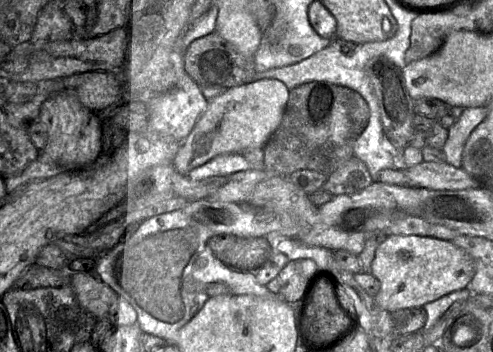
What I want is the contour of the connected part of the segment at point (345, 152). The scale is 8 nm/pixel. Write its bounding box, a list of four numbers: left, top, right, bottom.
[263,81,370,178]

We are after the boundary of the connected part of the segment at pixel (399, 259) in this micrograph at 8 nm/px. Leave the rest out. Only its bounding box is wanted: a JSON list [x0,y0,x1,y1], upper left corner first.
[371,235,475,312]

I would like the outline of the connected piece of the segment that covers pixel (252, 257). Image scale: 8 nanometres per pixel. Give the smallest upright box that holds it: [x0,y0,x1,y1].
[208,234,276,272]

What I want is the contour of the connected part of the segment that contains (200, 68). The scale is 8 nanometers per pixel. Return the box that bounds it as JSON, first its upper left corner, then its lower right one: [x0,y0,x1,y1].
[184,32,257,88]

